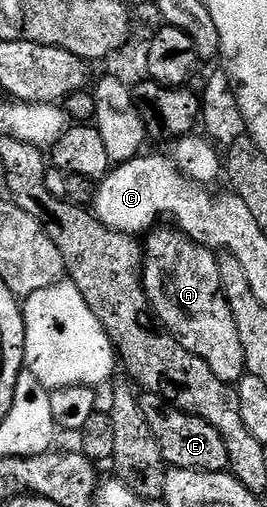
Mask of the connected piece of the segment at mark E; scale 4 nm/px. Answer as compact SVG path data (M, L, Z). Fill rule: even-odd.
M143 394L137 404L151 438L160 449L163 464L179 471L227 470L230 458L227 456L224 441L206 421L176 409L161 395Z

